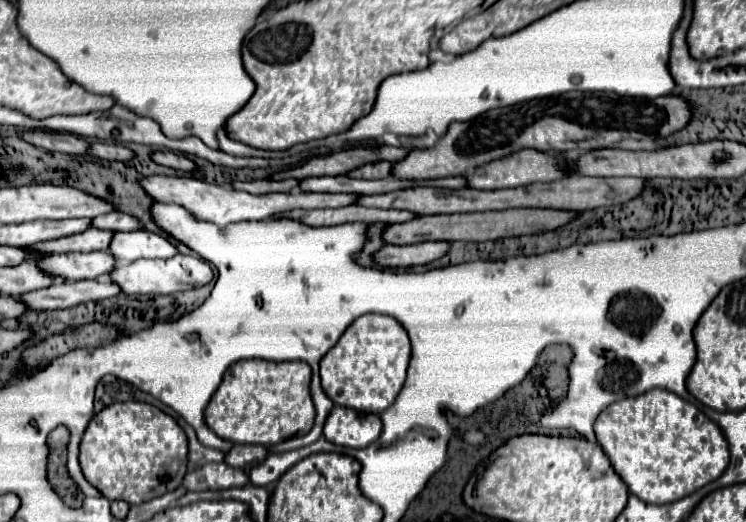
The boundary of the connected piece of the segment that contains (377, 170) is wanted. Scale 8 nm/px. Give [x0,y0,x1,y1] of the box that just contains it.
[348,161,392,179]

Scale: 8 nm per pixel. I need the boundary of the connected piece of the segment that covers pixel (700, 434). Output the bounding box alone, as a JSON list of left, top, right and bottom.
[594,389,730,505]

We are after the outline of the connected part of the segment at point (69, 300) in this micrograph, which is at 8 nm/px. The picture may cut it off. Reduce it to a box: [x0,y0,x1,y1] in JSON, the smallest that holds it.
[20,275,122,309]

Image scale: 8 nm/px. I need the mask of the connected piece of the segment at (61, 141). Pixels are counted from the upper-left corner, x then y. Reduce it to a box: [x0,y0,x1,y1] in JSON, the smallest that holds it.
[24,131,90,155]

